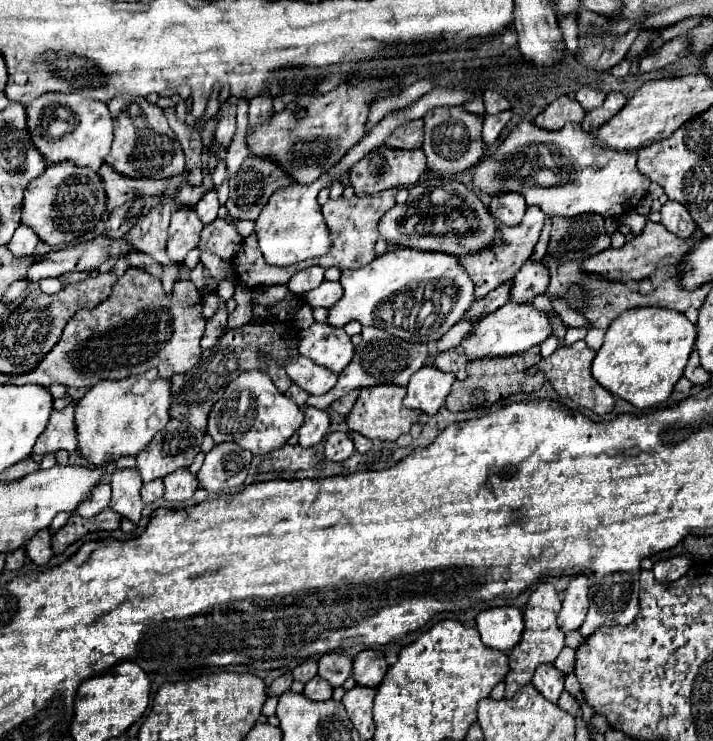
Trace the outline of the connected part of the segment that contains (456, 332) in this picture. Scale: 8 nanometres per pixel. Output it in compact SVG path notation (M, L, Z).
M462 319L438 340L438 349L447 351L456 347L471 330L471 321Z

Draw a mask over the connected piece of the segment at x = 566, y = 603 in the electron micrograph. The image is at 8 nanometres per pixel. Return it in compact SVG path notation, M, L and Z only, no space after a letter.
M575 576L563 592L563 608L557 616L557 626L563 632L579 630L589 608L589 580L587 576Z

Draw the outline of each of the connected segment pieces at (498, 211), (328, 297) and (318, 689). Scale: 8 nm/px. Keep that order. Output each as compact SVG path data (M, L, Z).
M505 194L505 196L495 196L491 198L489 202L489 212L497 218L497 220L505 220L505 224L509 226L517 226L523 218L527 210L527 204L525 204L525 198L521 194Z
M325 280L321 286L305 292L305 302L311 306L311 308L331 308L337 300L341 298L341 284L339 282L329 282Z
M315 676L313 680L309 680L305 684L305 692L303 692L309 700L329 700L331 694L333 694L333 688L327 680Z

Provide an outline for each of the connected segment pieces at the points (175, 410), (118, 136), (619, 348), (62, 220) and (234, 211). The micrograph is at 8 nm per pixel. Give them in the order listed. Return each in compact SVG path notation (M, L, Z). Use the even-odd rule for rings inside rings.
M249 322L243 328L227 330L213 348L203 352L203 356L195 364L195 368L191 368L185 374L175 374L173 378L169 378L171 390L173 390L169 416L185 420L185 422L193 424L195 428L199 428L201 432L207 432L207 416L209 416L213 404L221 398L221 394L225 392L229 382L233 382L239 374L243 374L245 370L251 370L251 368L261 368L267 374L271 374L271 380L279 388L279 392L285 392L293 384L289 380L289 376L285 376L285 372L281 372L281 368L279 368L279 364L281 364L281 360L285 360L285 356L299 356L297 336L287 324L273 326L273 324L263 324L263 322L261 324ZM263 346L271 346L273 350L263 350ZM259 354L267 356L265 364L257 362Z
M117 94L109 100L109 112L113 116L113 146L105 158L115 172L127 178L171 178L183 174L185 158L179 148L173 130L167 124L165 112L149 104L145 98L135 94Z
M633 308L619 314L607 328L605 342L597 352L591 372L593 378L607 388L611 394L631 402L637 408L651 408L669 398L673 386L683 376L683 368L689 360L689 354L695 344L695 326L685 318L685 314L669 308Z
M69 162L51 164L25 188L21 214L21 222L29 226L41 242L61 248L93 230L103 220L105 188L101 188L101 178L97 172L89 172L89 168L77 168Z
M249 156L249 158L245 158L239 172L229 182L231 192L229 192L229 200L225 204L227 212L233 220L257 220L259 212L263 210L263 206L267 204L271 194L289 184L293 184L293 180L289 180L289 176L285 176L281 172L281 168L277 168L271 160L261 160L261 158Z

